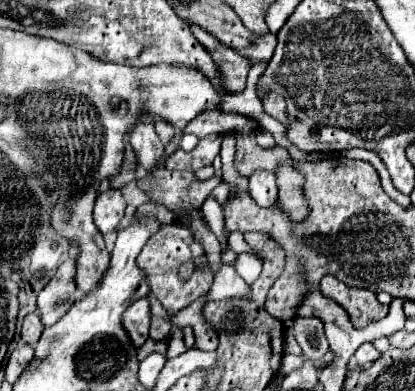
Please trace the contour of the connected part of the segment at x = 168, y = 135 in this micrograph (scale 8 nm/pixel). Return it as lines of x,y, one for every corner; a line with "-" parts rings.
157,120
155,128
157,128
157,136
159,136
161,142
167,146
167,144
173,140
173,136
175,136
175,128
169,128
169,124
161,124
161,120

